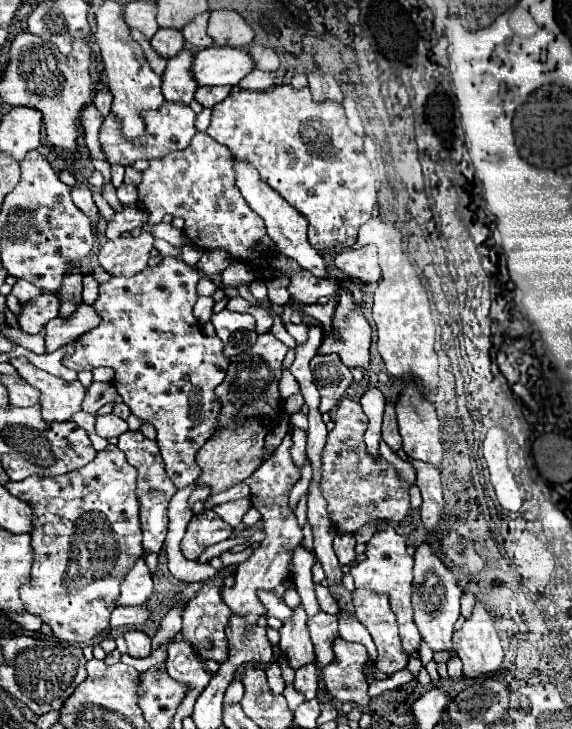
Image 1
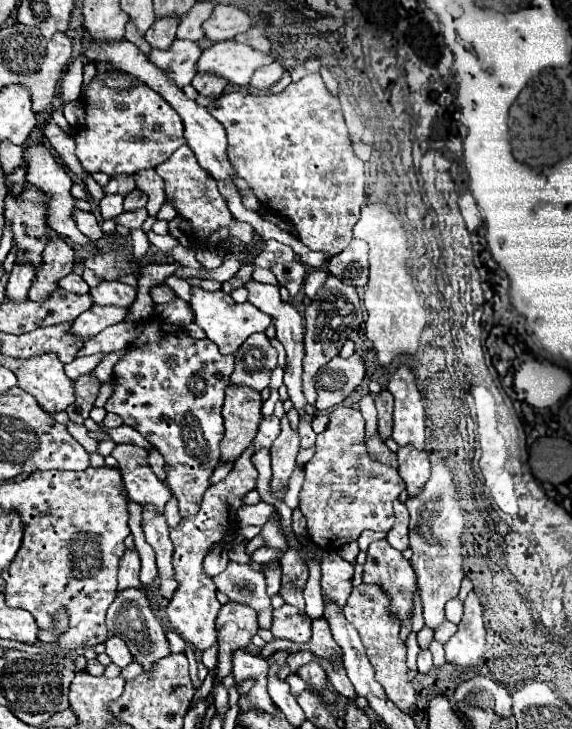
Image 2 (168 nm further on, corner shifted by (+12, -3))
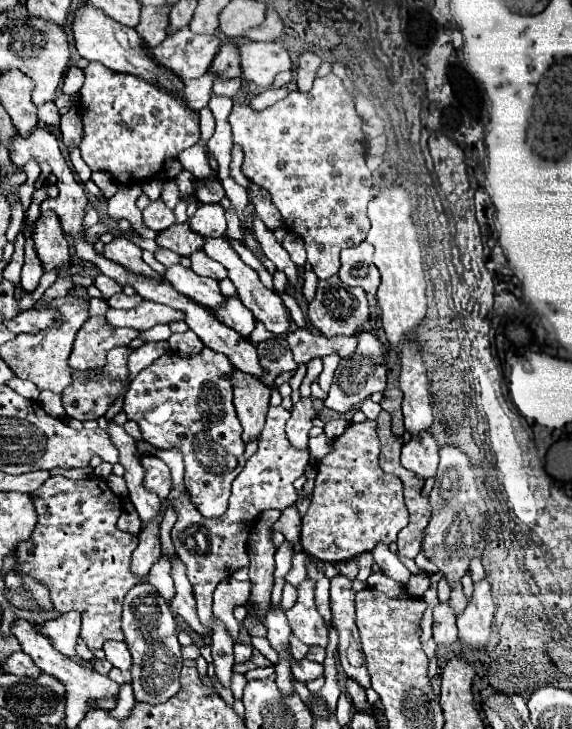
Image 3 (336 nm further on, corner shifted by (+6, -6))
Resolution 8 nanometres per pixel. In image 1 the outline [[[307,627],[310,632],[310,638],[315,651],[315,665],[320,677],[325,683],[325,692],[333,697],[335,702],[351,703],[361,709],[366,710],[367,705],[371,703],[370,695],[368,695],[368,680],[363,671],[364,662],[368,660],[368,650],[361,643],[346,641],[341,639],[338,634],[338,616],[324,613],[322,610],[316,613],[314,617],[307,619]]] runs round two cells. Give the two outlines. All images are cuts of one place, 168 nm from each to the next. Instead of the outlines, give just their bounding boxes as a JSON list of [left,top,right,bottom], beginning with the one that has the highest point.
[[307,610,339,673],[320,636,371,710]]

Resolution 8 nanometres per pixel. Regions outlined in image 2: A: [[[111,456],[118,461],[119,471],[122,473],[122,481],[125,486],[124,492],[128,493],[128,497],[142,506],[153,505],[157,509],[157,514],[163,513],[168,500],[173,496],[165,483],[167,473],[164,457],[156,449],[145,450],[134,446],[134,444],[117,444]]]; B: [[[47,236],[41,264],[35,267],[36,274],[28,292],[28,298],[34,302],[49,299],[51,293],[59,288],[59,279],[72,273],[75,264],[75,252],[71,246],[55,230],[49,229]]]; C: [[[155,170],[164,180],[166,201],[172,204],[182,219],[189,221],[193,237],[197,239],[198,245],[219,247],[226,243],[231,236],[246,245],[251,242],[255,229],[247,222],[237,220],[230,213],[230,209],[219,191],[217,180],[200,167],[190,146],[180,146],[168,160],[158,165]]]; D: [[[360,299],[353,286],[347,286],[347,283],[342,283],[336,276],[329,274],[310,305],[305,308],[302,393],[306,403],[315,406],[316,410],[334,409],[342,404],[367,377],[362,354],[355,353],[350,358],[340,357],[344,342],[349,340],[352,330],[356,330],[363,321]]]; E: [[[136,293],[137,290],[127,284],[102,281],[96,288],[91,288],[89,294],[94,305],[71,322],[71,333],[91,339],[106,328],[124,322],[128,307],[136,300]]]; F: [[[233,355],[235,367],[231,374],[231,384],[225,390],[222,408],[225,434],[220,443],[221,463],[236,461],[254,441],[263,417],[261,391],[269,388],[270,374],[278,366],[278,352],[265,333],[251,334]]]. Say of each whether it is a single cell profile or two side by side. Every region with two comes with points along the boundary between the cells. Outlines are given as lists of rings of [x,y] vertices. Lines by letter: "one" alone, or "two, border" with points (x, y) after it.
A: two, border (149, 450), (147, 458), (149, 467), (165, 484)
B: one
C: one
D: two, border (339, 355), (332, 357), (315, 374), (315, 405)
E: two, border (94, 304), (111, 305), (127, 307)
F: two, border (231, 384), (247, 385), (260, 391)

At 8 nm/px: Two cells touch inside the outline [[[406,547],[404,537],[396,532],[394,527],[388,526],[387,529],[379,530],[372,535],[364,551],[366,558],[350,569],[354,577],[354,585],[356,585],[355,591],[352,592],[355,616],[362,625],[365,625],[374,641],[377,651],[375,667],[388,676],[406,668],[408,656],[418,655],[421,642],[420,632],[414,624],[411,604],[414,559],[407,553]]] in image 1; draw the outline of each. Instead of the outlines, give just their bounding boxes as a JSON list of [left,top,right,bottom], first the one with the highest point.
[[350,526,421,656],[352,589,409,676]]

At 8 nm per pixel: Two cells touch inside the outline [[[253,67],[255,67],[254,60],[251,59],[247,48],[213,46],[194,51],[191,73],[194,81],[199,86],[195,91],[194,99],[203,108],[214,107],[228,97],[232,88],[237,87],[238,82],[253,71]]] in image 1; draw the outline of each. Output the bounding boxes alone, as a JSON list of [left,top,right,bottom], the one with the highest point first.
[[191,46,253,88],[194,86,232,108]]

